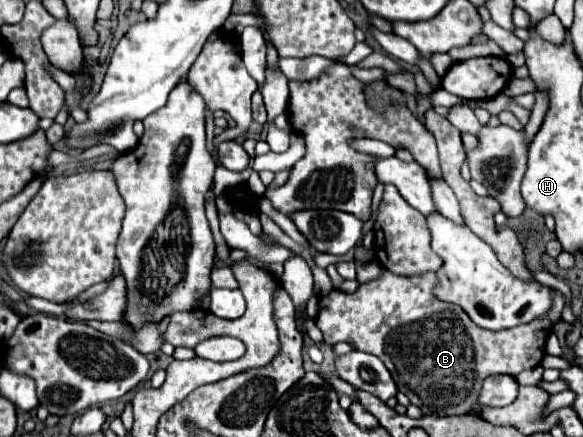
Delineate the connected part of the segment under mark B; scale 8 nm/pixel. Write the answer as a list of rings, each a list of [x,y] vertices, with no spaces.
[[[384,270],[376,280],[360,284],[354,294],[332,290],[328,296],[320,298],[320,312],[316,316],[316,326],[322,330],[324,342],[330,346],[338,342],[348,342],[362,352],[378,356],[390,370],[398,390],[404,392],[410,404],[418,406],[422,414],[466,414],[470,406],[476,402],[476,394],[480,392],[480,386],[486,376],[492,374],[514,376],[542,362],[546,336],[561,318],[564,300],[562,294],[554,289],[552,308],[546,316],[530,324],[520,324],[516,328],[492,332],[476,326],[468,318],[468,314],[460,310],[460,306],[432,298],[434,284],[436,284],[434,272],[426,272],[420,276],[398,276]]]

